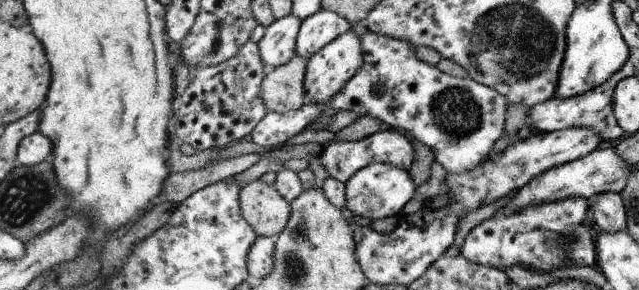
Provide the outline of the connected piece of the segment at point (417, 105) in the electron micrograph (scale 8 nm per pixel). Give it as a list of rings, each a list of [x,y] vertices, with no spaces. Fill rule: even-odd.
[[[369,31],[362,38],[362,46],[364,47],[364,66],[333,98],[330,98],[325,104],[305,103],[300,110],[288,113],[269,112],[250,135],[251,140],[257,145],[265,147],[266,150],[282,148],[287,144],[288,139],[300,134],[324,111],[333,109],[337,112],[340,110],[354,111],[359,116],[380,119],[390,128],[407,131],[419,143],[429,147],[435,154],[436,162],[441,164],[449,174],[471,172],[492,156],[493,145],[504,135],[509,103],[507,97],[500,95],[493,88],[476,83],[469,77],[457,78],[441,72],[436,66],[419,61],[415,52],[417,45],[414,46],[407,40],[399,40]]]

